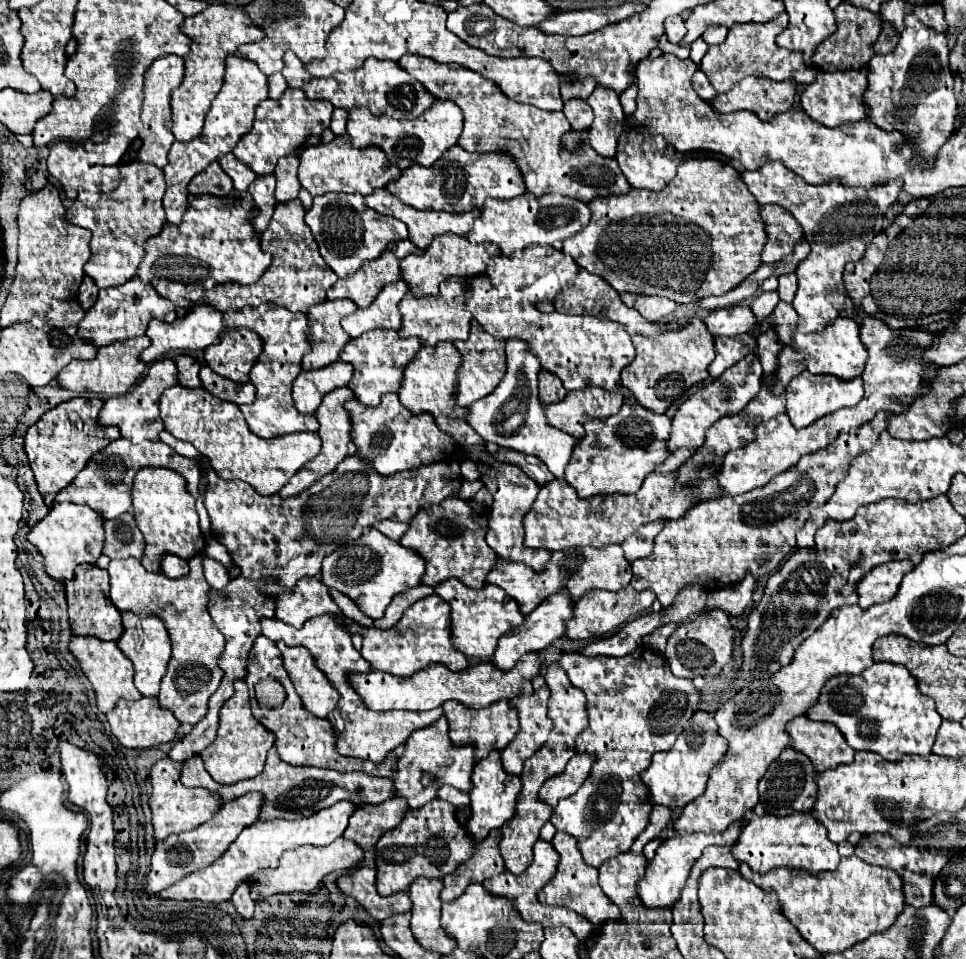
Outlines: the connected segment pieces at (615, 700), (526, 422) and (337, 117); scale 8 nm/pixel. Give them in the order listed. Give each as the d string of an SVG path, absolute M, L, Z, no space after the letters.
M643 645L629 653L629 657L587 659L579 653L567 653L561 657L559 663L563 665L573 685L581 689L587 697L589 727L577 737L575 751L593 755L595 765L591 767L589 779L583 783L583 787L579 787L575 795L559 801L559 805L553 809L551 823L557 831L565 831L575 837L583 859L589 865L599 867L607 859L617 857L617 853L629 849L637 833L641 833L641 829L645 829L645 825L649 823L649 813L653 805L641 805L641 793L645 793L645 785L641 783L639 773L651 765L653 753L669 749L677 735L687 727L693 715L693 707L697 707L699 703L699 691L693 687L691 679L677 679L671 673L665 657L653 653L651 649L645 649Z
M517 337L507 339L507 373L491 395L467 407L469 411L467 421L483 437L483 441L491 441L499 447L507 447L525 455L535 455L549 467L549 471L557 479L563 479L565 465L569 463L577 439L545 423L543 405L539 401L539 387L537 387L539 371L541 363L535 357L535 353L529 349L529 345Z
M335 109L333 111L333 119L331 119L331 131L335 135L343 135L345 133L345 125L347 125L347 113L345 113L345 109Z

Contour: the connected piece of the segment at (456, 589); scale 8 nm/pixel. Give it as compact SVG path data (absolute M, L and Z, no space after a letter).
M449 579L435 585L435 595L439 595L451 607L451 633L453 633L451 641L453 647L463 655L489 659L497 649L499 637L509 629L521 625L521 621L525 621L525 617L519 611L519 605L497 585L469 589L457 583L457 579Z

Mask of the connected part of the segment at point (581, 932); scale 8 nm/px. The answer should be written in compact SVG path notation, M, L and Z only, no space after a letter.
M537 841L537 845L535 845L535 859L533 859L533 863L529 865L529 869L527 869L525 873L513 875L513 873L505 873L505 871L503 871L501 875L485 881L483 887L485 887L485 891L491 893L491 895L507 897L507 899L513 903L513 907L519 911L519 915L523 917L523 921L541 923L543 927L565 925L565 927L569 927L569 929L575 933L575 937L577 937L579 941L587 941L589 935L591 935L591 931L593 931L593 925L591 925L589 921L585 921L585 917L577 917L577 913L571 913L571 911L567 911L567 909L551 909L551 907L541 905L541 903L537 901L537 895L535 895L535 893L537 893L537 889L541 889L541 885L545 885L545 881L549 881L549 877L553 877L553 873L555 873L555 869L557 869L557 861L559 861L559 857L557 857L557 851L553 849L553 845L547 843L547 841Z

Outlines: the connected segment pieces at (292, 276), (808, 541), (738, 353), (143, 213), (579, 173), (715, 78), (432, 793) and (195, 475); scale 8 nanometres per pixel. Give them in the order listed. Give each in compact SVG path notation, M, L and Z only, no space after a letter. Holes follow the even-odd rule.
M293 199L285 205L277 205L275 213L269 221L269 227L265 229L261 237L261 249L273 255L273 261L269 269L263 273L263 277L253 285L217 285L211 291L205 291L195 305L213 305L221 311L239 311L245 305L257 307L261 303L267 305L283 305L289 311L307 313L309 307L323 303L327 289L339 279L329 265L319 257L317 243L313 241L313 235L309 233L309 227L303 221L305 207L299 199Z
M803 525L803 529L797 533L797 547L813 549L815 531L817 531L817 525Z
M751 335L715 337L715 361L709 365L709 375L713 379L721 377L725 369L733 367L755 349L757 349L757 343Z
M135 161L135 163L129 163L125 167L121 167L121 181L119 181L119 187L115 191L109 191L109 193L85 193L79 197L67 207L67 213L65 213L65 219L73 225L79 225L79 227L85 227L93 233L91 237L91 259L87 261L85 265L85 275L89 275L95 285L99 289L105 289L105 287L119 287L123 283L127 283L129 279L135 277L135 271L137 271L137 265L145 253L143 245L149 237L157 235L161 231L161 225L167 223L165 219L165 211L163 211L163 205L161 205L161 199L163 199L163 193L165 193L165 179L163 179L163 171L155 165L149 165L149 163L143 163L143 161Z
M405 55L397 63L411 77L421 81L435 99L453 101L463 111L463 133L459 137L459 145L465 151L511 155L523 175L527 191L535 195L557 193L589 203L595 197L621 195L631 189L615 159L593 153L587 143L579 145L577 151L563 147L563 135L569 133L569 121L561 111L549 113L511 101L493 83L485 81L485 77L455 63L441 65L437 61L429 61L427 57L413 55Z
M779 13L775 19L771 19L767 23L745 23L745 25L735 25L733 29L729 29L725 43L721 43L717 47L709 47L707 55L701 61L701 71L707 75L713 89L717 93L725 93L731 89L731 85L735 85L737 81L741 81L747 75L765 77L765 79L773 79L773 81L791 79L791 81L797 81L803 85L813 81L817 77L817 69L805 69L805 65L803 65L801 57L797 57L797 53L789 53L789 49L777 47L775 37L779 35L779 31L785 29L785 25L787 25L787 13Z
M445 717L437 719L433 725L425 729L417 729L413 737L403 747L403 753L397 763L397 773L393 777L393 797L403 797L409 805L409 809L419 809L425 803L433 801L437 797L439 787L451 785L459 791L469 791L471 789L471 771L473 771L473 747L453 747L449 741L449 725ZM431 773L435 777L435 783L429 787L421 784L421 775Z
M121 437L117 441L111 441L99 453L95 453L89 459L89 463L85 465L85 469L73 479L73 483L57 493L55 501L57 503L65 503L65 501L67 503L81 503L81 505L87 505L93 511L97 511L103 519L115 519L121 513L131 511L131 483L133 483L135 473L143 467L173 469L179 475L183 475L183 479L187 483L187 491L193 497L199 495L201 471L197 469L197 465L193 465L191 461L185 461L185 457L177 457L177 453L173 453L173 449L169 449L167 445L161 445L161 441L157 441L157 443L143 441L139 445L133 445L129 439Z

